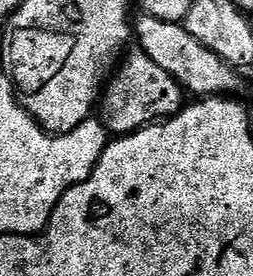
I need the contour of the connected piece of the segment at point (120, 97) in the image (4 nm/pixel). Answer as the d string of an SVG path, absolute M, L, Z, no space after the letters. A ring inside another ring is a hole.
M133 50L133 54L125 53L115 67L102 91L102 101L98 106L98 117L112 136L133 134L144 126L173 118L186 105L186 91L176 83L174 76L158 68L158 64L154 64L154 60L150 60L150 56L146 56L143 50Z

